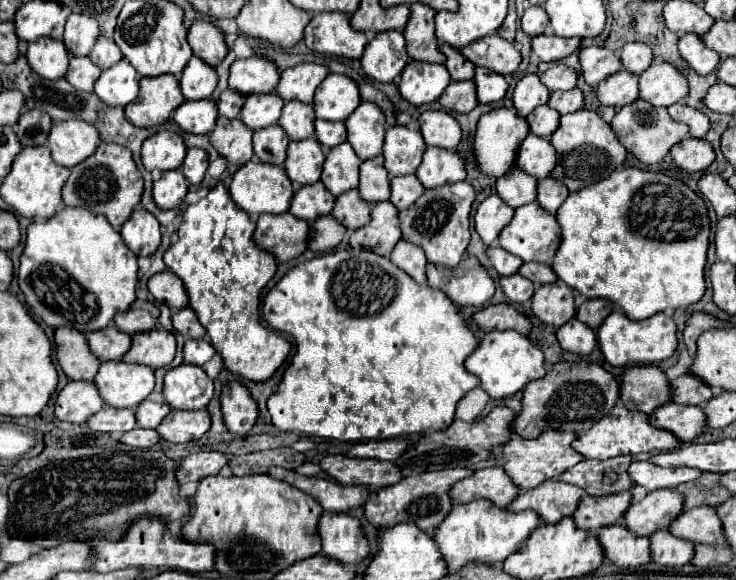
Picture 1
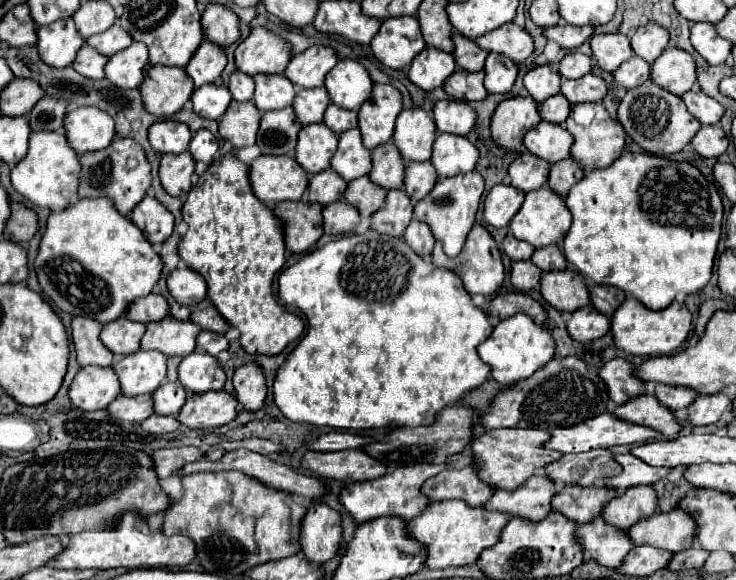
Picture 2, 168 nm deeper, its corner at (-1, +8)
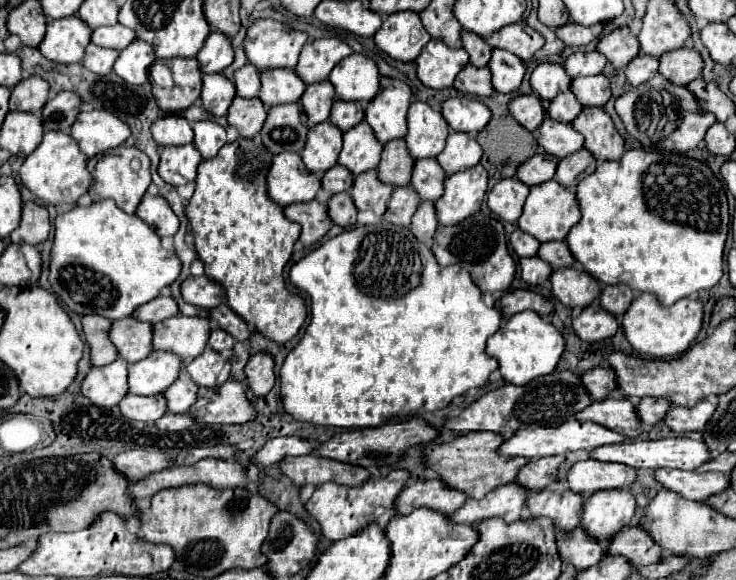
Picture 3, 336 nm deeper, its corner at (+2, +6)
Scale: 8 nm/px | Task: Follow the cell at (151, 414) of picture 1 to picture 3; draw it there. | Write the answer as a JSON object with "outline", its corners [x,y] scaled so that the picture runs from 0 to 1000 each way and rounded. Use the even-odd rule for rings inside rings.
{"outline":[[[238,657],[221,681],[227,688],[227,705],[232,712],[254,712],[268,688],[268,664],[262,657]]]}

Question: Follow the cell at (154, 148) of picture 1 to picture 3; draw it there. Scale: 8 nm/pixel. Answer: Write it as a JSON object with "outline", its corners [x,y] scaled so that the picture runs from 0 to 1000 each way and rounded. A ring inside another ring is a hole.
{"outline":[[[227,198],[205,216],[205,233],[213,250],[246,253],[262,243],[262,222],[246,198]]]}

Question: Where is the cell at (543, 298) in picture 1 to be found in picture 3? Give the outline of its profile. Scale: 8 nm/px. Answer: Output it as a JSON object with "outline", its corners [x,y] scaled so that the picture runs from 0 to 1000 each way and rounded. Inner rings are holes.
{"outline":[[[787,460],[754,464],[746,484],[749,509],[773,533],[792,533],[817,505],[814,488]]]}

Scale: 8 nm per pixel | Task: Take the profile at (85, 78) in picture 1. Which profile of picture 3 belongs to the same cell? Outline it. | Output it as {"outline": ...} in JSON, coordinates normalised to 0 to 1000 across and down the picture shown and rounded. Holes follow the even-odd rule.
{"outline":[[[121,78],[113,98],[113,116],[132,126],[132,129],[148,129],[154,122],[154,109],[159,102],[159,88],[148,88],[148,84],[137,84],[132,78]]]}

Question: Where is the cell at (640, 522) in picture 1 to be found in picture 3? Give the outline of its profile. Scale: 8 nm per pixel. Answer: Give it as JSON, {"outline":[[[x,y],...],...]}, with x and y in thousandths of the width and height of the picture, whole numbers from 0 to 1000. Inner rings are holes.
{"outline":[[[830,843],[806,850],[789,888],[789,905],[795,916],[814,929],[825,933],[838,916],[852,909],[863,888],[863,857],[855,843]]]}

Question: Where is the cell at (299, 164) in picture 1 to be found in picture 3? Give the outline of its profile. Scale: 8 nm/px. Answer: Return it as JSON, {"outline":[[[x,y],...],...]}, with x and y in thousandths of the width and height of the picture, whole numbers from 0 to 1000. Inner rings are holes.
{"outline":[[[442,209],[420,222],[414,253],[409,260],[409,274],[417,295],[436,302],[458,281],[461,260],[463,260],[463,226],[458,226],[458,219]]]}

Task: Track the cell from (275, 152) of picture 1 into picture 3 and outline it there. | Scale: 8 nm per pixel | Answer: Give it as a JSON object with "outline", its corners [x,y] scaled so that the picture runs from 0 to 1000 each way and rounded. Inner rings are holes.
{"outline":[[[406,178],[376,181],[363,191],[363,209],[352,229],[360,257],[371,267],[395,260],[406,264],[414,250],[414,233],[420,226],[414,195]]]}

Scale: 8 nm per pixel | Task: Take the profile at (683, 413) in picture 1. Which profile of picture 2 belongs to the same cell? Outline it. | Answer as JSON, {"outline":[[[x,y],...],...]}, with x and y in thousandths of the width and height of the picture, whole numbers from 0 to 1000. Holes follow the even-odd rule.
{"outline":[[[889,681],[861,684],[859,691],[834,702],[829,712],[837,712],[837,719],[848,719],[848,726],[880,733],[883,740],[891,740],[902,753],[918,753],[924,747],[918,716],[902,698],[897,698],[897,691],[891,691]]]}

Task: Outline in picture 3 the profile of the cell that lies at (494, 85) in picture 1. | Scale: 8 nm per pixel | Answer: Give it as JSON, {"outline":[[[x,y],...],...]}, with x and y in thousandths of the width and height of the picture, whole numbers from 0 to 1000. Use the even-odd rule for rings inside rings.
{"outline":[[[670,84],[662,116],[667,122],[667,143],[675,160],[694,160],[705,153],[713,129],[713,112],[708,102],[702,102],[692,88]]]}

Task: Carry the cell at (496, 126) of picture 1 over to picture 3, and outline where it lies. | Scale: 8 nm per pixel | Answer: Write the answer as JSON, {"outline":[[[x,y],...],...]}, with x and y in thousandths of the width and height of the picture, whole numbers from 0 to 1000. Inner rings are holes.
{"outline":[[[705,164],[692,178],[692,195],[716,226],[727,226],[738,212],[738,184],[727,164]]]}

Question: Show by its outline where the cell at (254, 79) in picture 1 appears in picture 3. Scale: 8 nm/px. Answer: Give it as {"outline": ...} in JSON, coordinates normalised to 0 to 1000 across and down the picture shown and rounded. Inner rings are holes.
{"outline":[[[349,33],[338,43],[330,81],[336,105],[360,122],[376,116],[398,119],[414,74],[417,60],[412,53],[401,53],[371,33]]]}

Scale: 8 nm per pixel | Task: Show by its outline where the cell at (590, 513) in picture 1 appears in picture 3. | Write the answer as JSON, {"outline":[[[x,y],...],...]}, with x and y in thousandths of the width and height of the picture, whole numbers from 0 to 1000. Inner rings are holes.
{"outline":[[[738,843],[730,853],[719,853],[719,884],[738,888],[751,895],[754,909],[762,916],[779,916],[789,895],[789,874],[795,867],[792,853],[779,847],[754,850],[749,843]]]}

